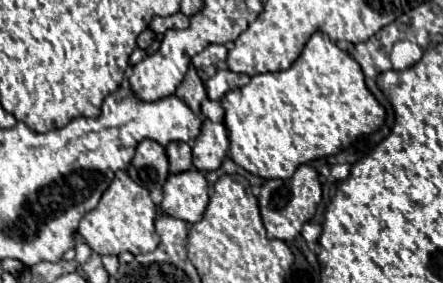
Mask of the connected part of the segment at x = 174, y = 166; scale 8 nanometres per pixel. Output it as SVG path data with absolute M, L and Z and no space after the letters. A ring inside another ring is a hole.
M173 141L165 147L167 159L169 159L169 171L171 173L181 173L189 171L193 167L191 163L191 147L183 141Z

